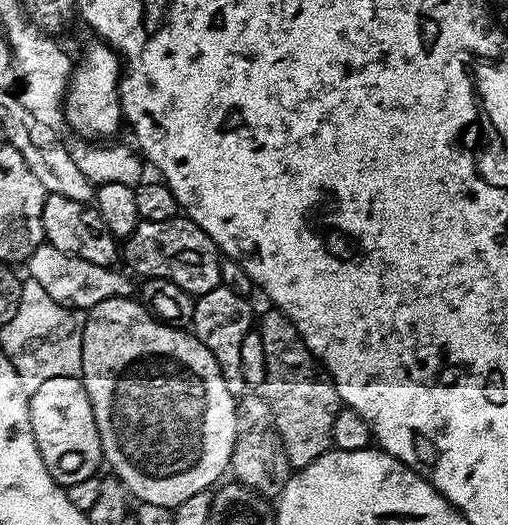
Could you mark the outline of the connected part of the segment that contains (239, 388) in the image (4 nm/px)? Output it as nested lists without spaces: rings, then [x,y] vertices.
[[[224,285],[215,286],[210,292],[199,295],[195,299],[196,307],[194,308],[194,316],[190,323],[191,333],[214,356],[214,360],[226,380],[226,388],[230,388],[233,396],[243,395],[246,390],[246,387],[244,387],[244,341],[248,338],[248,329],[251,326],[253,329],[254,326],[254,314],[252,318],[252,306],[250,302],[247,297],[232,292],[230,288]]]

